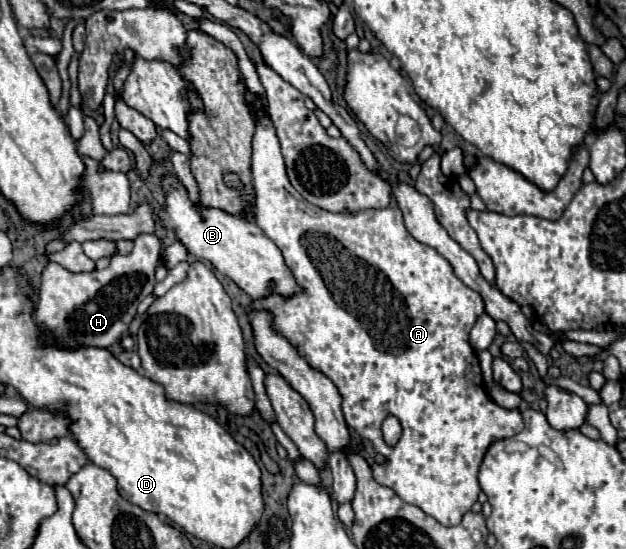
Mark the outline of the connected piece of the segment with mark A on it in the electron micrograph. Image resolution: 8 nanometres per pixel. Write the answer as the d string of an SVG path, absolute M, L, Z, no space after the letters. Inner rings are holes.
M268 118L256 120L256 134L254 134L254 140L252 140L252 178L254 178L254 188L256 188L256 224L282 250L282 256L284 256L286 264L290 266L296 282L304 288L302 294L292 296L286 302L258 302L256 300L252 306L258 308L258 310L262 310L262 308L270 310L274 314L274 330L280 332L282 336L286 336L300 350L300 354L310 362L310 366L324 372L334 382L334 386L338 388L338 392L342 396L342 412L344 412L346 424L352 430L356 430L362 438L370 440L376 446L378 454L382 454L386 458L382 464L372 466L374 480L382 486L392 488L404 502L422 508L428 516L436 518L440 524L444 524L444 526L460 524L462 516L466 512L470 512L472 506L478 500L478 494L480 494L478 466L480 466L488 446L496 440L510 438L516 432L520 432L520 428L524 428L520 410L500 408L498 404L494 404L486 396L486 390L484 390L478 354L470 346L470 330L476 324L476 320L484 314L484 302L482 302L480 294L474 292L472 288L468 288L454 274L452 264L442 254L438 254L434 248L430 248L426 244L420 244L418 240L414 240L410 236L410 232L404 226L404 218L402 218L400 208L382 208L382 210L368 210L368 212L358 212L358 214L332 214L332 212L324 212L322 208L316 208L314 204L306 202L292 188L292 184L288 182L284 158L282 158L282 152L280 152L280 142L278 142L278 138L274 134L274 126ZM388 416L396 416L402 424L402 436L394 446L388 446L382 438L382 422Z

